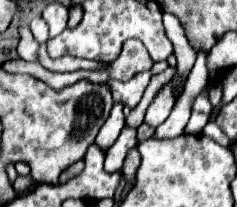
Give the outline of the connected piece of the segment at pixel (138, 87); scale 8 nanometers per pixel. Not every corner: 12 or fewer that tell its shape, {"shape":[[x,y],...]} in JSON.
{"shape":[[140,72],[128,82],[108,80],[116,102],[136,108],[152,74]]}

